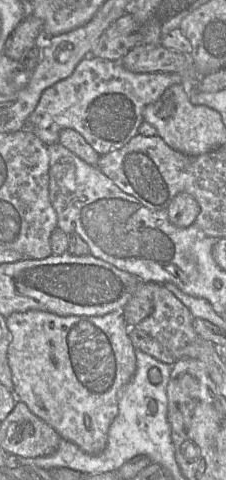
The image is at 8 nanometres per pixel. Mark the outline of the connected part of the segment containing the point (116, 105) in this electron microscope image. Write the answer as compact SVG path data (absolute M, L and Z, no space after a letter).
M86 56L79 62L69 77L44 90L35 110L28 119L28 126L46 145L59 143L59 133L62 129L74 129L84 137L99 155L103 155L120 149L138 134L139 126L144 121L142 112L145 106L157 101L167 88L181 83L189 87L198 78L200 78L200 75L192 62L190 62L187 70L181 72L135 73L124 68L120 62Z

